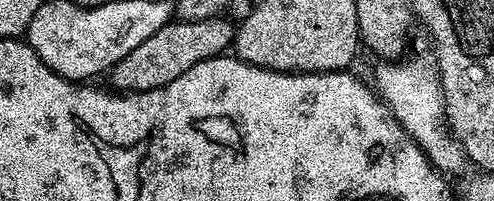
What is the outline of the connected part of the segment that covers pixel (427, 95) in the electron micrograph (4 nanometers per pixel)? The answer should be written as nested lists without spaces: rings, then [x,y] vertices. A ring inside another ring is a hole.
[[[423,56],[407,59],[379,62],[375,68],[374,87],[383,103],[397,118],[397,122],[414,138],[436,170],[444,174],[452,172],[458,178],[466,177],[469,161],[463,145],[458,138],[451,135],[451,129],[447,127],[447,115],[443,112],[443,88],[439,85],[436,65],[432,61],[430,64]]]

